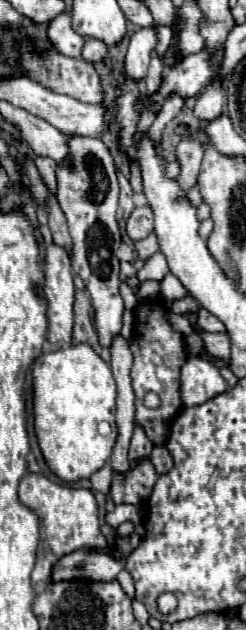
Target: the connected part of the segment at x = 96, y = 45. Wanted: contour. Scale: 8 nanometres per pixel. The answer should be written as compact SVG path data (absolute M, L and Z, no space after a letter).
M88 38L86 40L86 46L82 48L82 58L86 62L102 62L108 54L108 46L102 42L102 40L96 40L96 38Z

